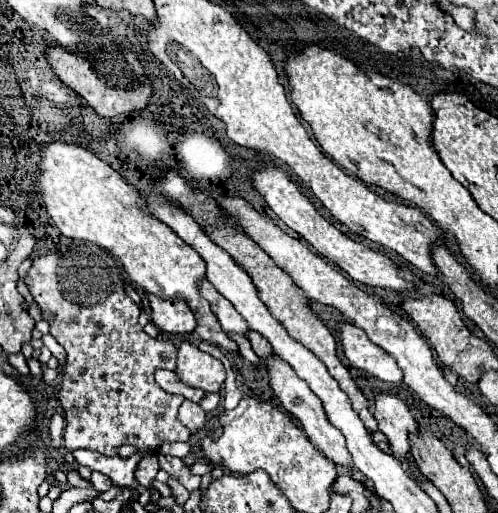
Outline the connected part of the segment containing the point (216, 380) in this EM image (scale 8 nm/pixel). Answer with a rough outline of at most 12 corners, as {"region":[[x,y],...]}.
{"region":[[182,342],[176,374],[204,392],[220,392],[220,360]]}

